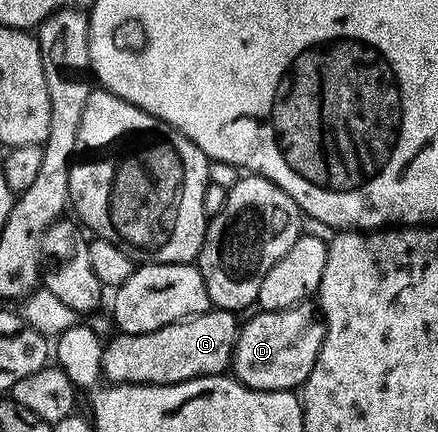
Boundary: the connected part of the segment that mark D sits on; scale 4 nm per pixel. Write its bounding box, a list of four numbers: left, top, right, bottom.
[230,301,323,391]

